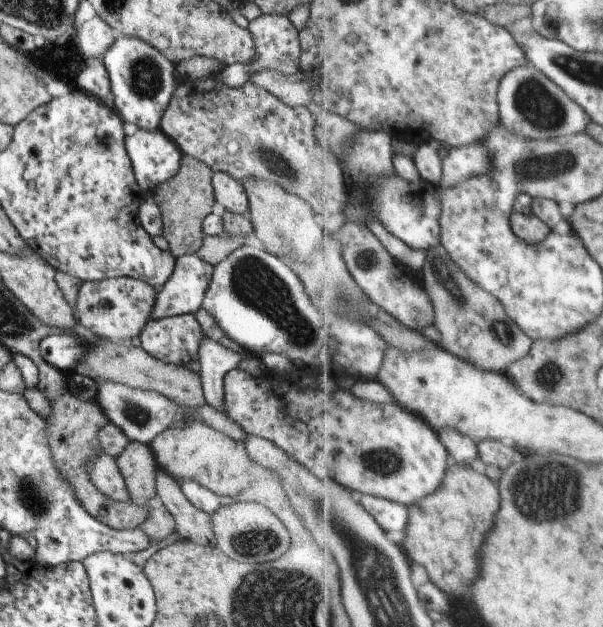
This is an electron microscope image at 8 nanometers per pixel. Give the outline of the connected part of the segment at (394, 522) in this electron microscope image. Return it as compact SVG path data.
M359 495L360 502L383 528L384 537L402 547L405 540L405 528L409 521L409 508L401 502L396 502L376 495Z

